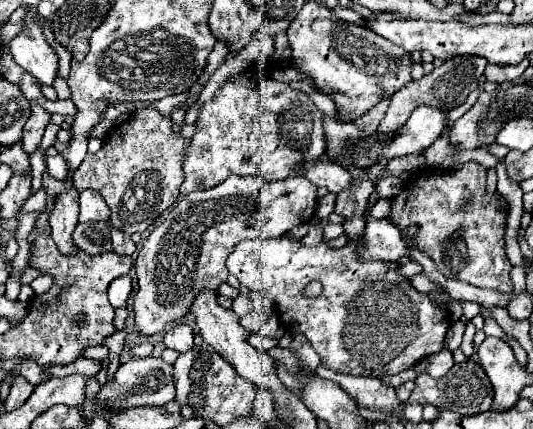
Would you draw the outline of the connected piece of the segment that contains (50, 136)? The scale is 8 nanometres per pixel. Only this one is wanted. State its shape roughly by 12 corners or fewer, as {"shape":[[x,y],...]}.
{"shape":[[61,125],[47,127],[41,149],[43,151],[55,143]]}

